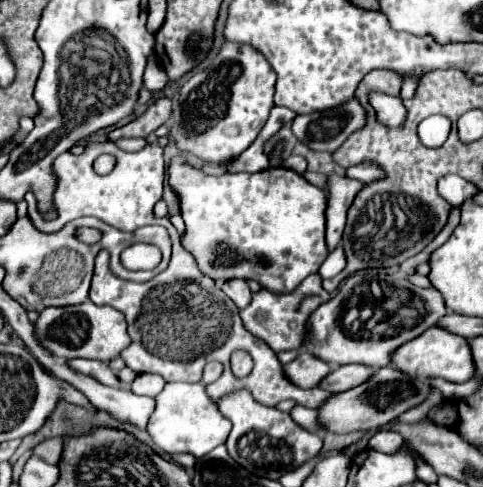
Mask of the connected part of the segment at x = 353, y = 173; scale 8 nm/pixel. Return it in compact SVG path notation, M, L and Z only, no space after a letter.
M357 164L357 166L347 168L345 176L355 178L355 180L361 180L365 184L365 182L371 182L375 178L381 178L383 176L383 170L379 166L375 166L375 164Z

